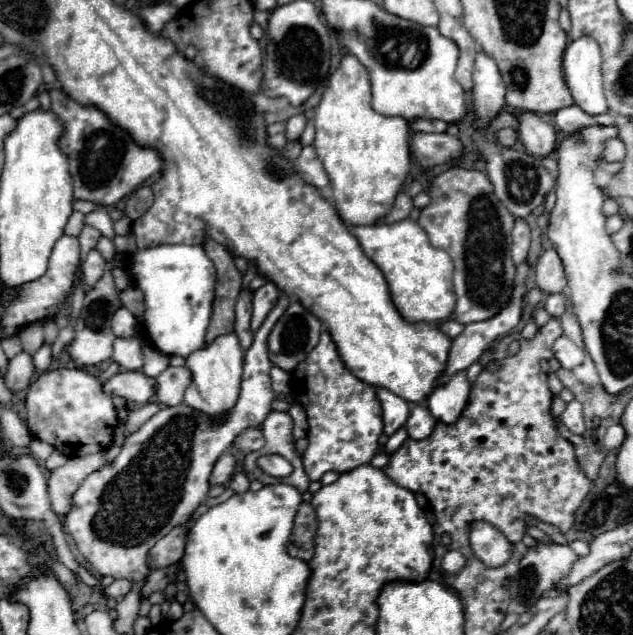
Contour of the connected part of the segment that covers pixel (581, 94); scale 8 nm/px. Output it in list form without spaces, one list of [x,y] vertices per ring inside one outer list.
[[[581,36],[567,44],[563,72],[573,92],[575,104],[581,106],[587,114],[601,114],[607,110],[601,64],[601,48],[591,36]]]

